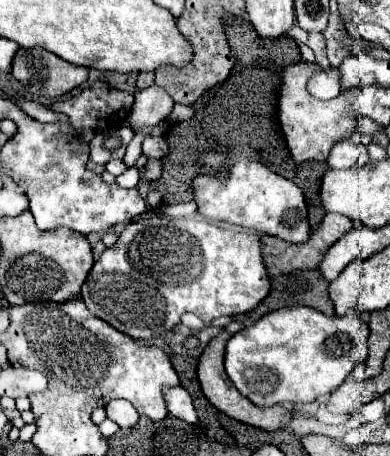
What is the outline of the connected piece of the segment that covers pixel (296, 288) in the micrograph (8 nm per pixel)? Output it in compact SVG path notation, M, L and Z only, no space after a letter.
M300 270L284 276L270 278L270 292L252 312L246 314L246 322L254 322L264 314L286 306L310 306L326 316L334 316L334 304L328 296L328 282L318 270Z

